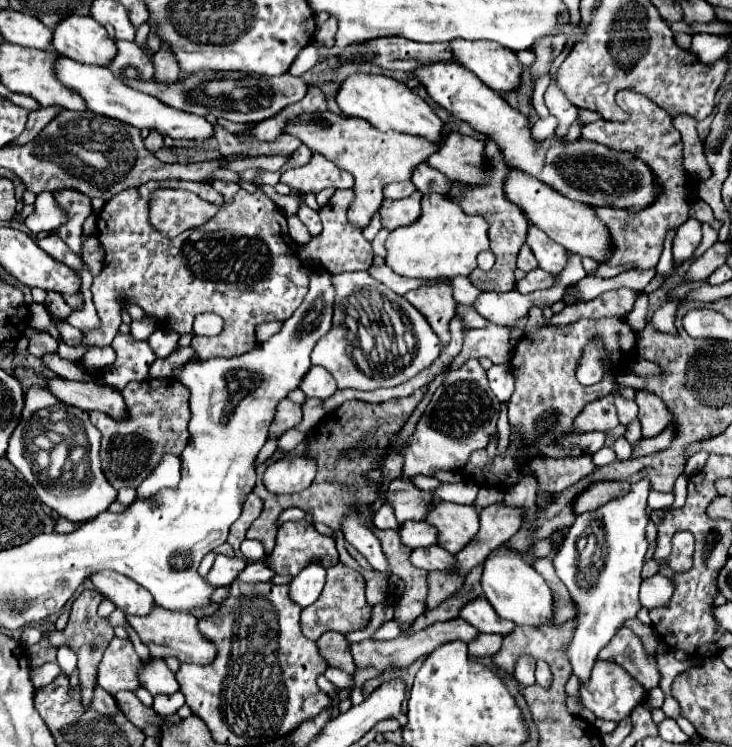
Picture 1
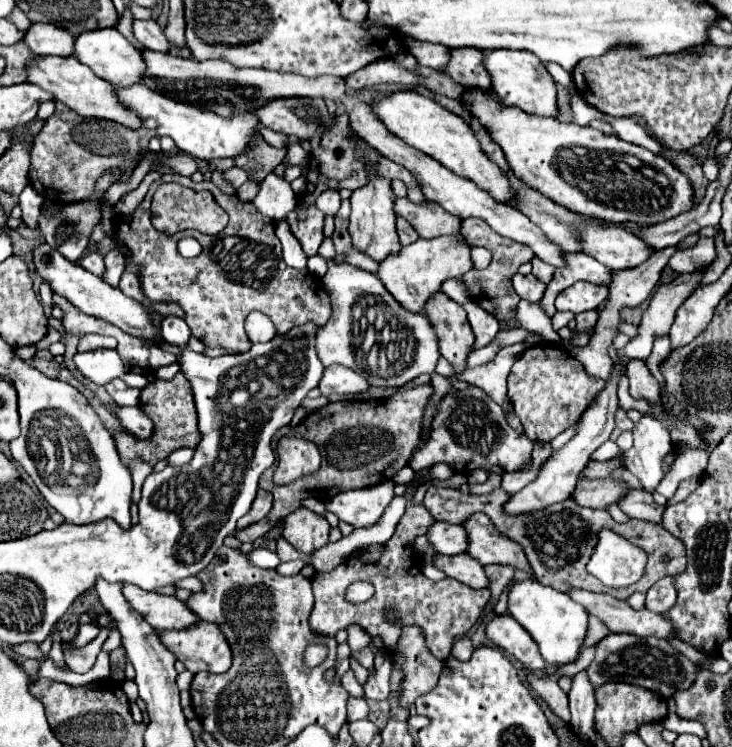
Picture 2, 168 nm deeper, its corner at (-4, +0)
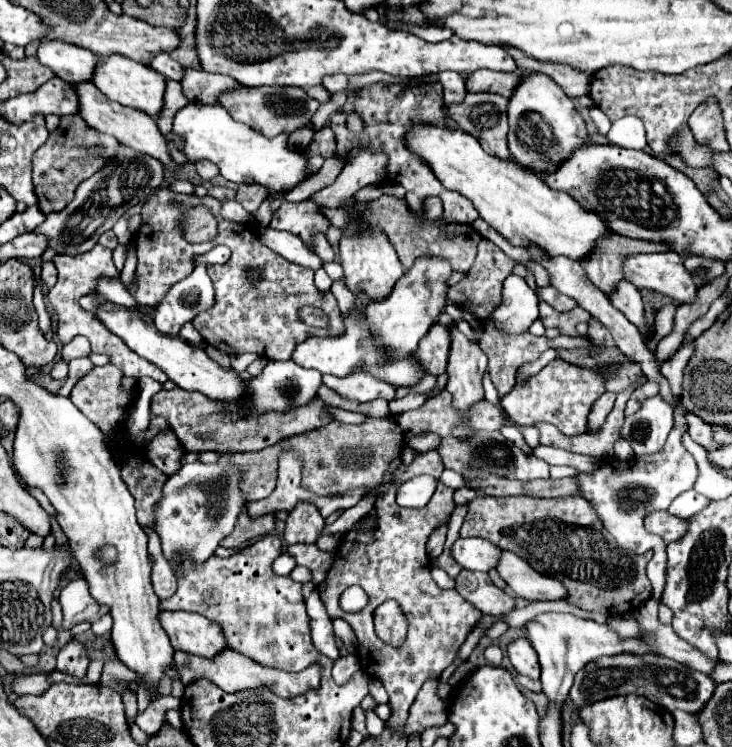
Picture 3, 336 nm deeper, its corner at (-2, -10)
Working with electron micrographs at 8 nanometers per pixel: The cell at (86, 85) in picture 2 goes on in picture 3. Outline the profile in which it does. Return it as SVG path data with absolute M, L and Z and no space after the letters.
M85 82L85 84L75 84L77 86L77 94L79 94L79 102L81 102L81 118L85 118L85 122L89 122L89 126L93 126L95 130L101 130L105 134L115 136L123 146L129 146L133 150L139 150L143 154L149 154L153 158L157 158L165 168L169 168L171 172L179 172L179 164L171 158L169 146L165 136L161 134L161 130L157 128L155 120L149 118L145 112L141 110L133 110L127 106L121 106L109 98L105 98L105 94L101 94L101 90L97 90L97 86L93 86L93 82Z

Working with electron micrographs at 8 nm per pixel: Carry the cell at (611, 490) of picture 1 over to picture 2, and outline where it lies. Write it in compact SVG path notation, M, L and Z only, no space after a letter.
M631 490L629 494L625 494L617 506L629 516L629 518L637 518L637 520L647 520L647 522L659 522L661 514L663 514L663 506L653 504L653 496L651 494L643 494L643 490Z

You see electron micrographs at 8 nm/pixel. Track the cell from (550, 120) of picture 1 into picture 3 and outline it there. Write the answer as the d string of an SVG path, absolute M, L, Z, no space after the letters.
M625 116L613 122L607 138L612 144L622 148L643 150L647 146L643 122L635 116Z

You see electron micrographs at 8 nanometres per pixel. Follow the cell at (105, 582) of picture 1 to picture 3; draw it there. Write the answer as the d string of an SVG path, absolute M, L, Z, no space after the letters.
M161 612L161 626L173 650L213 658L227 648L223 630L217 622L193 612Z

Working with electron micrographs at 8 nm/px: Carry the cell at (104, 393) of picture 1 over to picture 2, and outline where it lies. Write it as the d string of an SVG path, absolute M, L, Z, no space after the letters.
M115 406L113 414L117 416L117 420L121 422L121 426L125 430L129 430L131 434L135 434L137 438L147 438L153 432L153 424L151 420L141 412L139 406Z

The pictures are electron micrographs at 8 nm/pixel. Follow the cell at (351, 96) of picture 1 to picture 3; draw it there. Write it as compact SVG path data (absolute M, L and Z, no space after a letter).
M415 124L405 138L409 150L419 154L433 168L441 184L469 198L479 216L511 246L535 246L547 258L567 256L575 262L585 262L595 252L597 240L611 234L611 230L595 212L583 208L567 192L549 188L543 178L521 168L511 158L501 160L487 154L477 138L463 130Z

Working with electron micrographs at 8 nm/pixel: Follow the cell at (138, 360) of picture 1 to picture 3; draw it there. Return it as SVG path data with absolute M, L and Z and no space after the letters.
M97 244L93 250L85 252L85 254L79 254L79 256L57 256L53 262L59 270L59 278L49 294L47 294L47 300L49 300L49 306L55 310L57 314L57 320L59 320L59 328L57 328L57 336L61 340L61 344L67 344L71 342L75 336L85 336L89 342L91 342L91 350L93 352L99 352L99 354L107 354L111 356L111 364L115 364L125 376L133 376L133 378L143 378L143 376L149 376L157 382L167 382L167 376L157 368L153 366L151 362L143 360L141 356L137 356L133 350L129 350L129 346L125 342L121 342L119 336L115 336L113 332L109 332L105 328L105 324L89 310L83 310L79 306L79 298L85 296L85 294L95 294L99 298L101 304L107 304L109 300L103 298L99 292L97 292L97 280L101 276L109 276L109 278L119 278L119 272L111 260L111 250Z

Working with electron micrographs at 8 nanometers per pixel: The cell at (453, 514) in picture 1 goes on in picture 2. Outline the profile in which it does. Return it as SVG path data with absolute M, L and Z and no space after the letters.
M473 514L461 526L467 532L467 542L469 542L467 554L479 560L483 566L511 564L513 568L523 568L531 572L523 548L519 548L519 544L503 536L487 516Z

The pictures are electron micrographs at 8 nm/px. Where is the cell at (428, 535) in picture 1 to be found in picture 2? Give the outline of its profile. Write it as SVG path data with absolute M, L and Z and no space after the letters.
M433 522L427 530L427 538L435 552L439 554L463 554L467 548L467 534L463 532L461 526L455 524L443 524L443 522Z

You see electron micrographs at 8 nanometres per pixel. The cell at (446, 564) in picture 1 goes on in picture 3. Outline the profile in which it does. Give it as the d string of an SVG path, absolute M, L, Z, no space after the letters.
M463 570L457 576L455 588L467 602L471 602L483 614L501 616L501 614L509 614L511 610L515 610L515 596L497 588L491 582L489 574L485 574L485 572Z

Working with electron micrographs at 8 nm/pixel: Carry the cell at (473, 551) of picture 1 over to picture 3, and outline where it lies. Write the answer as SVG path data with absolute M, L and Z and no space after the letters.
M605 392L605 394L593 404L593 410L591 410L591 414L589 414L589 426L591 426L591 432L601 428L601 422L605 422L607 414L613 410L613 402L615 402L615 394Z

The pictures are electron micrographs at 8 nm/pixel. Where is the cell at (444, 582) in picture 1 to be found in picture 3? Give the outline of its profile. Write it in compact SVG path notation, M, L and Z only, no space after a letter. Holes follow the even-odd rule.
M415 450L415 456L413 456L413 462L405 468L403 476L399 480L395 480L387 492L375 502L375 508L369 512L369 518L375 518L375 526L369 530L369 532L359 532L359 528L363 526L365 520L359 520L349 532L341 534L339 538L339 548L337 548L337 554L335 554L335 562L327 574L327 588L325 592L321 592L321 598L325 602L325 608L329 612L329 616L337 616L337 618L343 618L345 622L349 622L349 626L355 630L357 634L357 654L359 654L359 660L361 660L361 668L367 676L371 678L377 678L385 690L389 692L389 706L392 709L392 715L389 720L386 721L385 726L391 728L391 730L402 730L405 724L405 720L408 717L409 709L413 704L413 698L417 696L417 690L423 686L423 682L427 678L435 678L437 674L441 674L457 656L461 644L465 642L467 634L473 630L475 622L481 618L481 612L471 606L457 590L443 590L439 588L433 578L431 578L431 562L429 562L429 556L427 556L427 550L425 550L425 544L427 544L427 538L429 534L441 524L445 522L455 504L453 504L453 490L447 488L445 484L439 482L441 478L441 472L443 472L443 462L441 462L441 456L437 450L429 450L429 452L417 452ZM421 474L429 474L433 478L437 478L437 490L433 494L433 498L429 500L429 504L425 508L401 508L397 502L395 502L395 490L397 486L403 482L403 480L409 480L413 476L421 476ZM353 584L359 584L365 594L369 596L369 602L363 610L359 612L345 612L341 610L339 606L339 596L343 594L345 588L353 586ZM385 600L395 600L399 602L403 614L407 616L407 638L405 642L399 646L399 648L393 648L385 642L381 642L373 630L373 612L379 604L383 604Z

